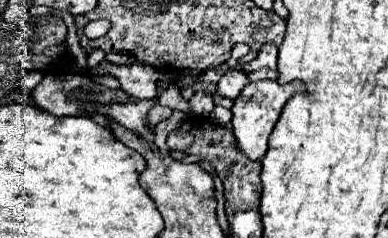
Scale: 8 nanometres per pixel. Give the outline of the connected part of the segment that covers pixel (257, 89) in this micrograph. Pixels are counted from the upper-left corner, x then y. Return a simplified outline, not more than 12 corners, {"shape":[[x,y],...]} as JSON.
{"shape":[[303,82],[247,84],[233,100],[235,146],[261,160]]}

